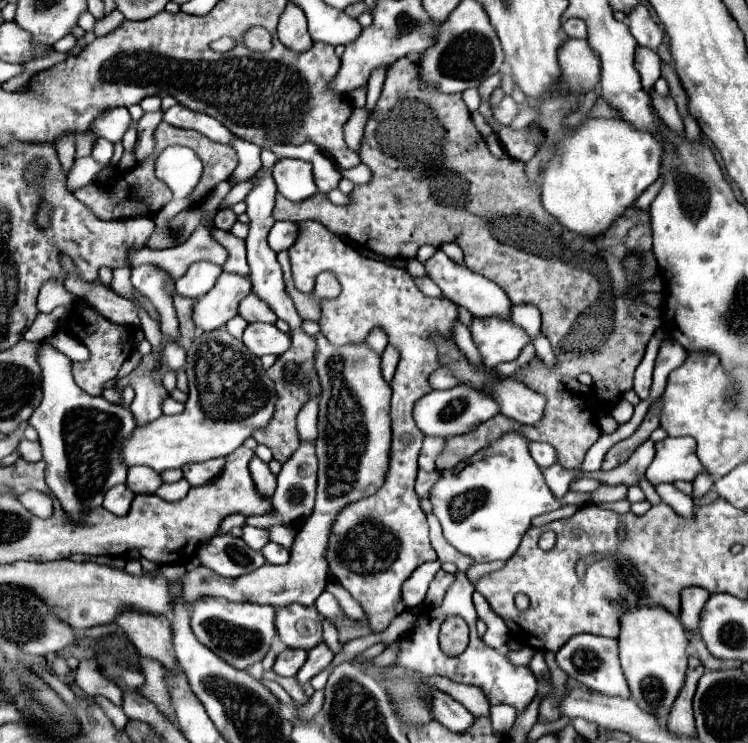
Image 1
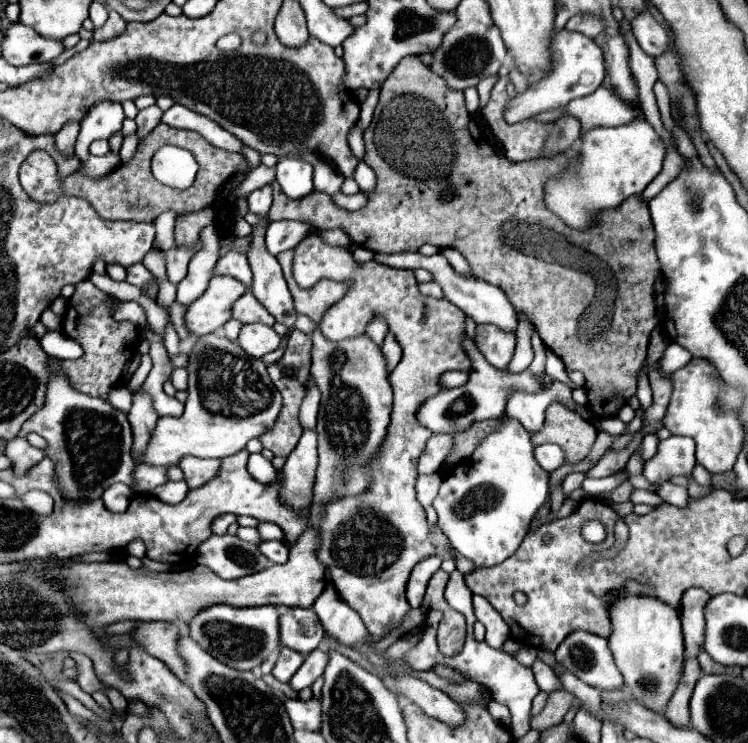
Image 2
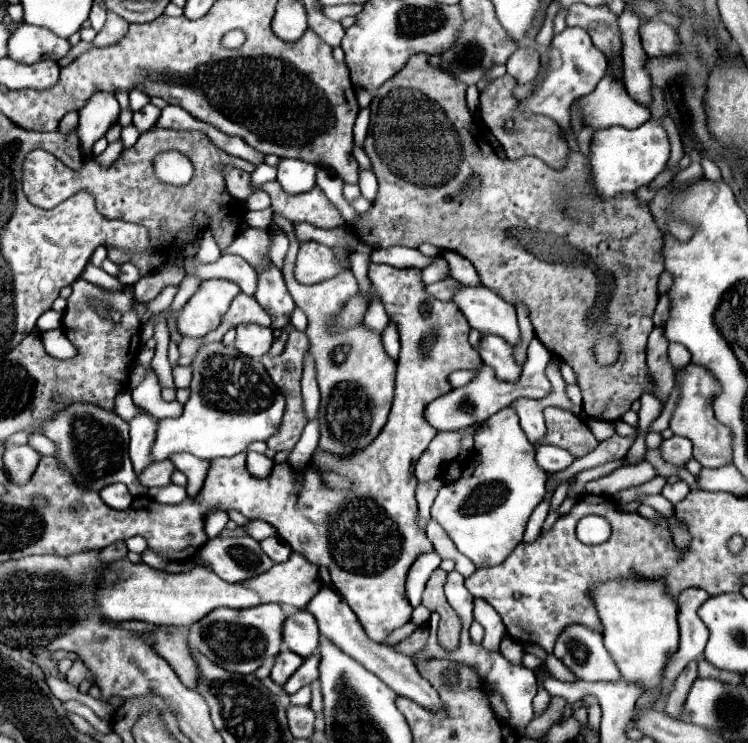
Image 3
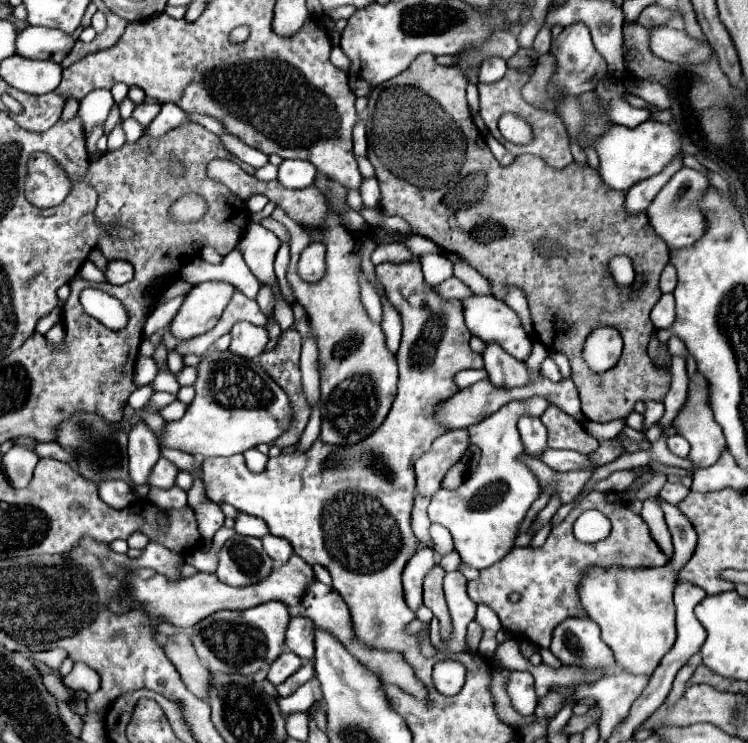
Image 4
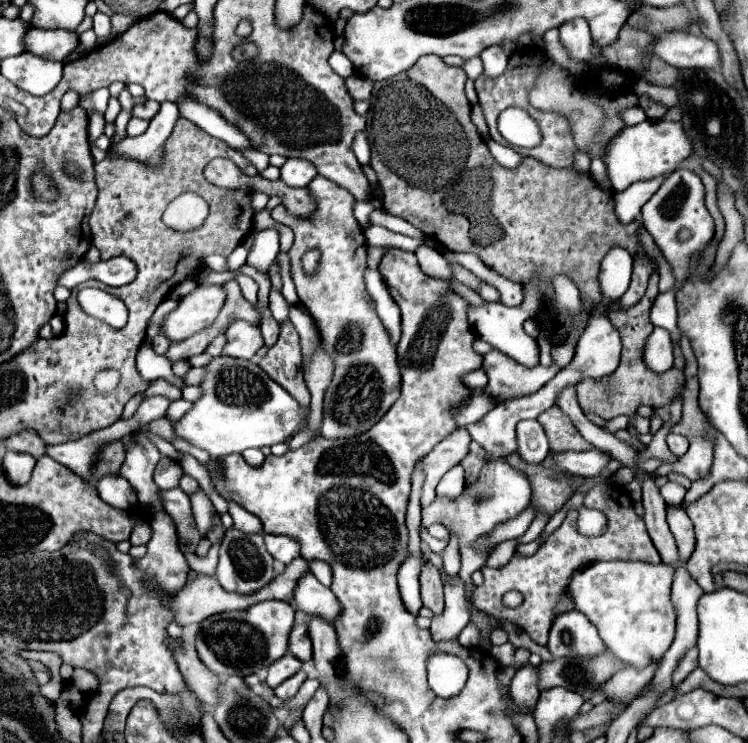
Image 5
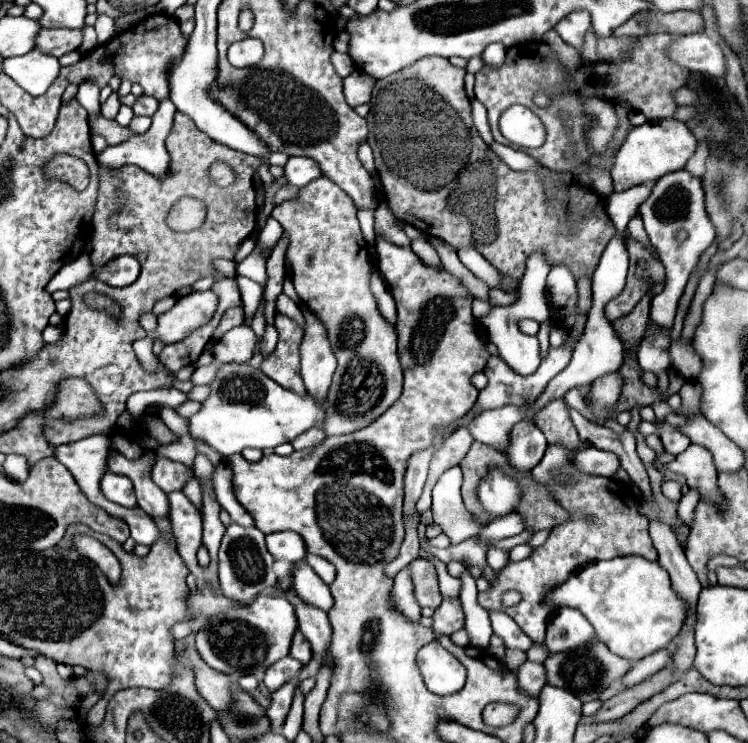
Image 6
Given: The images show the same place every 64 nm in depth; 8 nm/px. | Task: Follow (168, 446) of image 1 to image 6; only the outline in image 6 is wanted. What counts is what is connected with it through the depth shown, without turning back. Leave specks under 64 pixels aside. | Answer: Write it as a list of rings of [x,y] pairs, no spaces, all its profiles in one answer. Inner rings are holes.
[[[250,364],[220,366],[210,388],[210,398],[202,402],[200,412],[190,418],[190,434],[208,442],[224,458],[240,454],[246,446],[264,450],[294,442],[300,434],[314,426],[322,426],[326,420],[326,408],[316,398],[310,394],[300,396],[288,388],[282,388]]]

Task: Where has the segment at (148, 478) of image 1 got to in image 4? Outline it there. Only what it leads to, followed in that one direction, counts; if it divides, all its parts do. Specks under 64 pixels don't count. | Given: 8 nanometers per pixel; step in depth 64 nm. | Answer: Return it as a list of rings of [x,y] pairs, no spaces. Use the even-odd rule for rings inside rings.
[[[160,458],[150,474],[150,486],[156,488],[172,488],[176,484],[176,476],[178,476],[178,468],[174,464],[170,464],[166,458]]]

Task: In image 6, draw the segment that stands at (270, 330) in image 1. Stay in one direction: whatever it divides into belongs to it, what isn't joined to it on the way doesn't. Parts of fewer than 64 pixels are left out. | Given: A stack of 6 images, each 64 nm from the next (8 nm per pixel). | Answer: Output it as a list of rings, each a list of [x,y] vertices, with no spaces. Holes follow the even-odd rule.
[[[242,324],[228,330],[218,344],[214,346],[214,362],[216,364],[232,364],[232,362],[248,362],[254,354],[256,336],[250,326]]]

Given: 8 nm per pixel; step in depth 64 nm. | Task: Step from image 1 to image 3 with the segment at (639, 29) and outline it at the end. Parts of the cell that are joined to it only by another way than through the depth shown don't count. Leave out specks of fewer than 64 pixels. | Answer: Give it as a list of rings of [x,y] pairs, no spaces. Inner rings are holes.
[[[642,22],[640,24],[642,48],[648,56],[674,56],[680,50],[678,32],[664,22]]]

